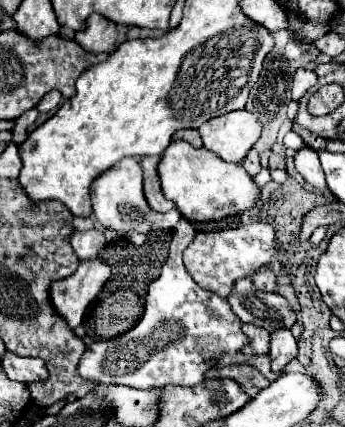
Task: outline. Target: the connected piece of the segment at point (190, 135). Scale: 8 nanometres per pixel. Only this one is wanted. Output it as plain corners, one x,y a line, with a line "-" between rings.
177,130
177,132
173,134
173,140
187,140
187,142
193,144
193,146
203,146
203,144
201,144
201,136
199,136
197,130

